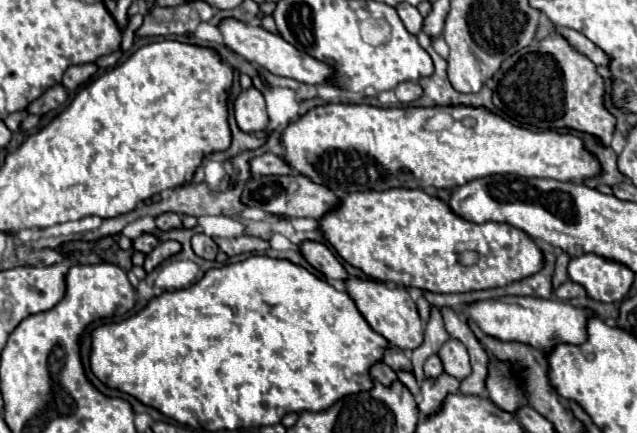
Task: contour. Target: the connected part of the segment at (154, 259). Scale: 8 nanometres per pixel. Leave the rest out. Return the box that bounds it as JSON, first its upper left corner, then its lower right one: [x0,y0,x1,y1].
[144,240,180,272]

